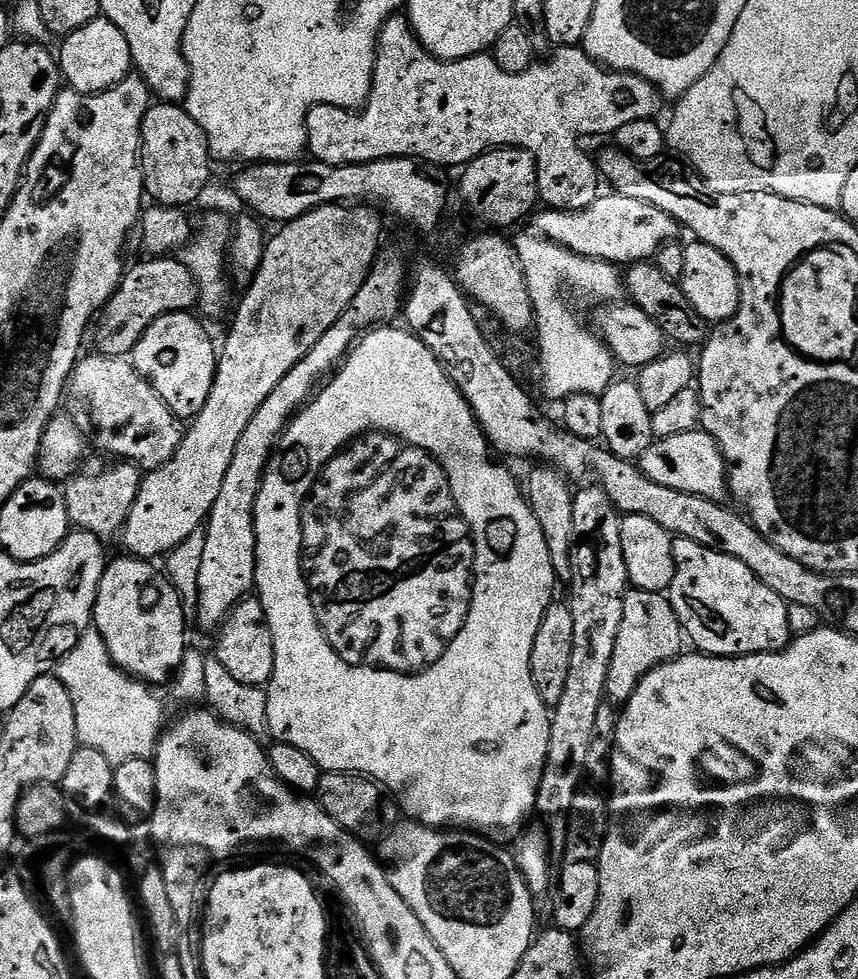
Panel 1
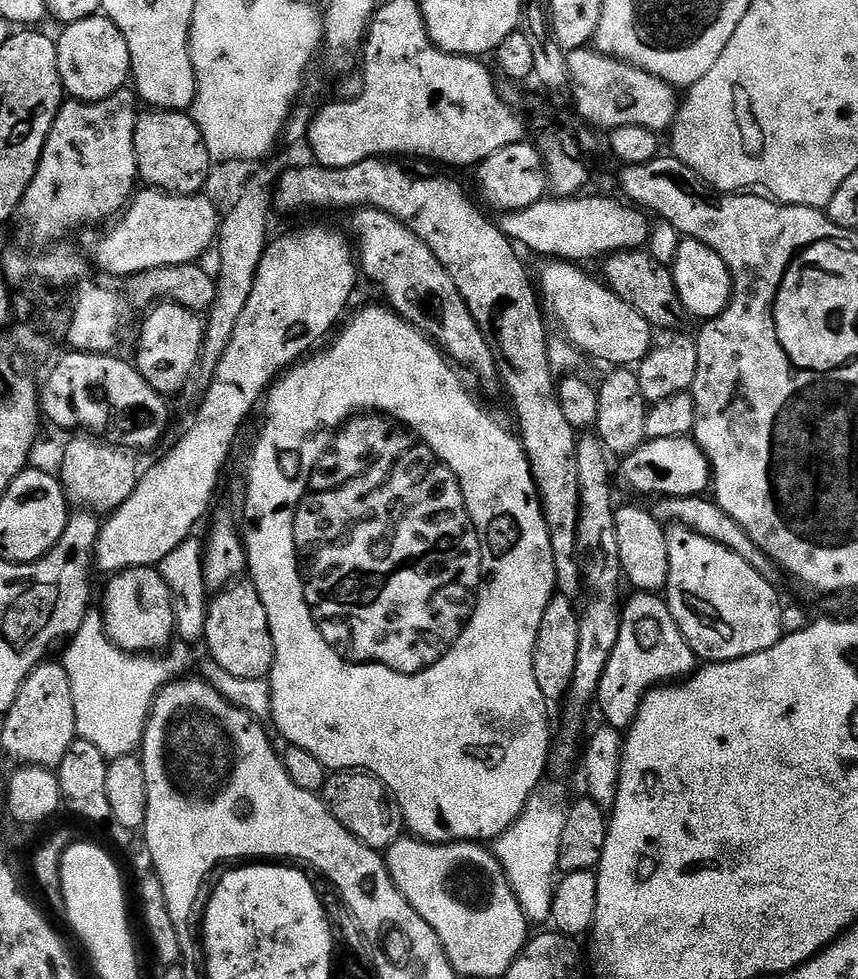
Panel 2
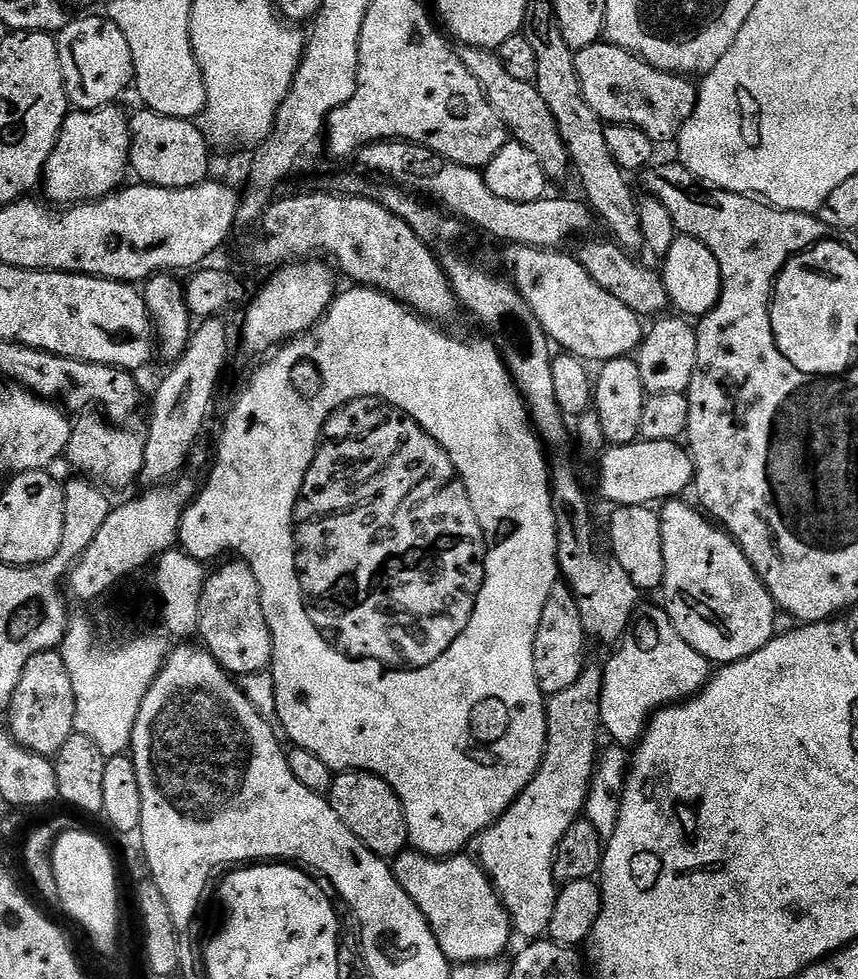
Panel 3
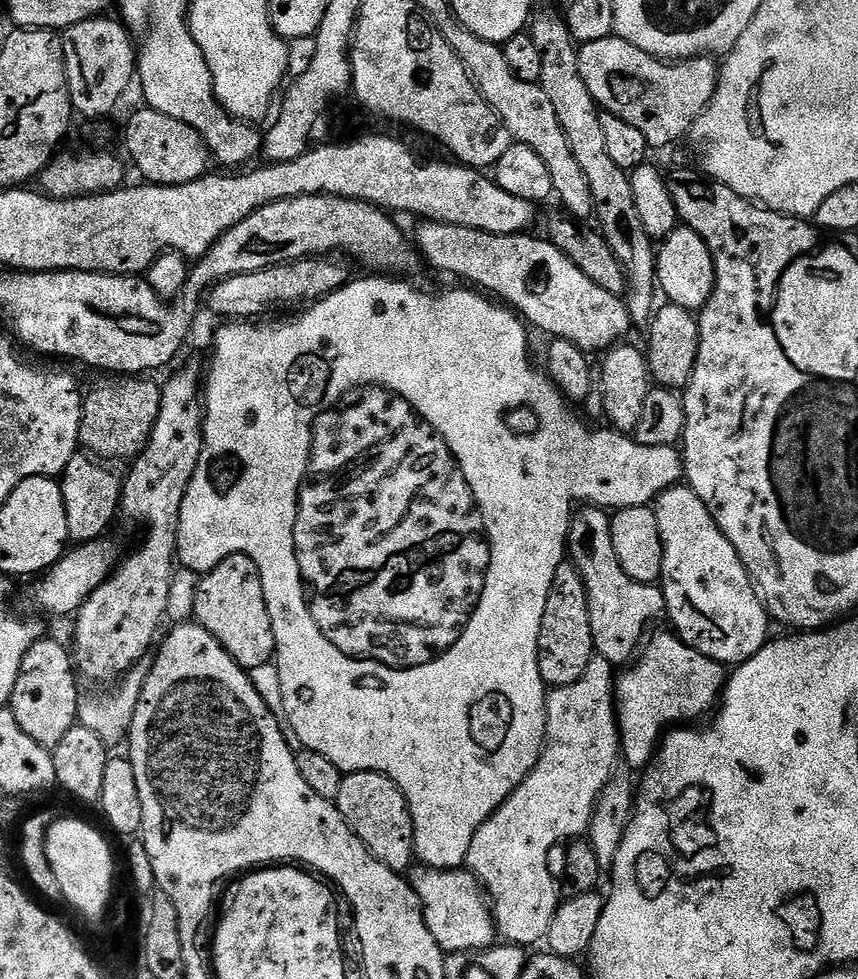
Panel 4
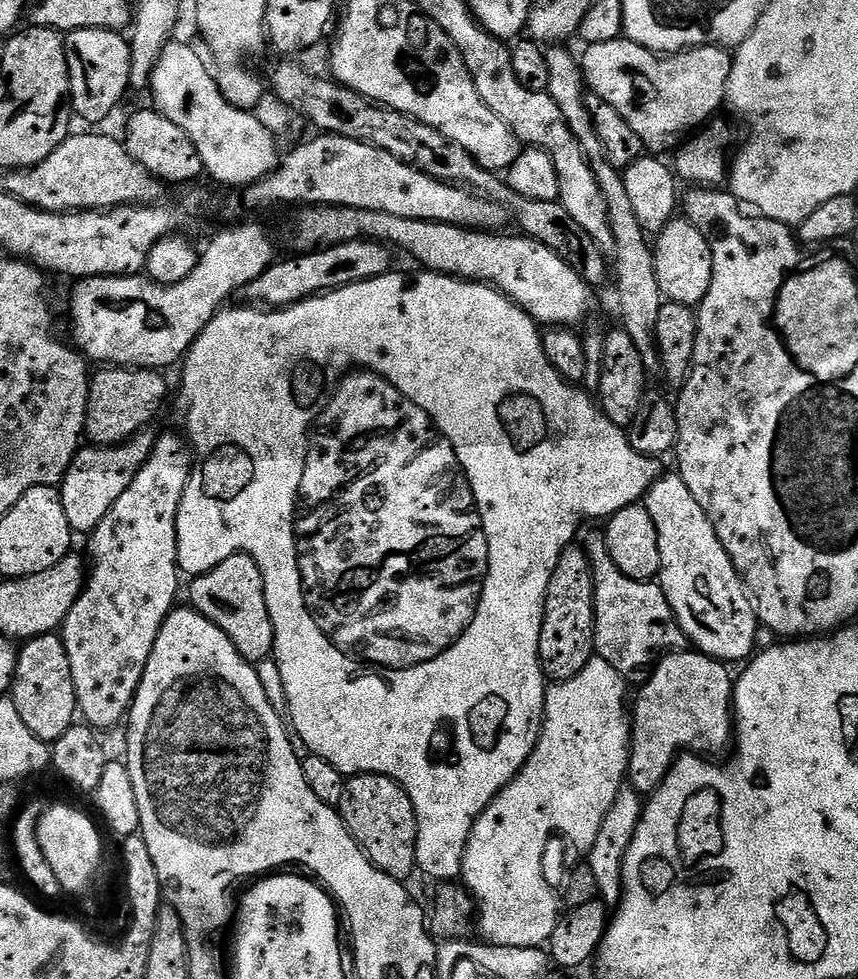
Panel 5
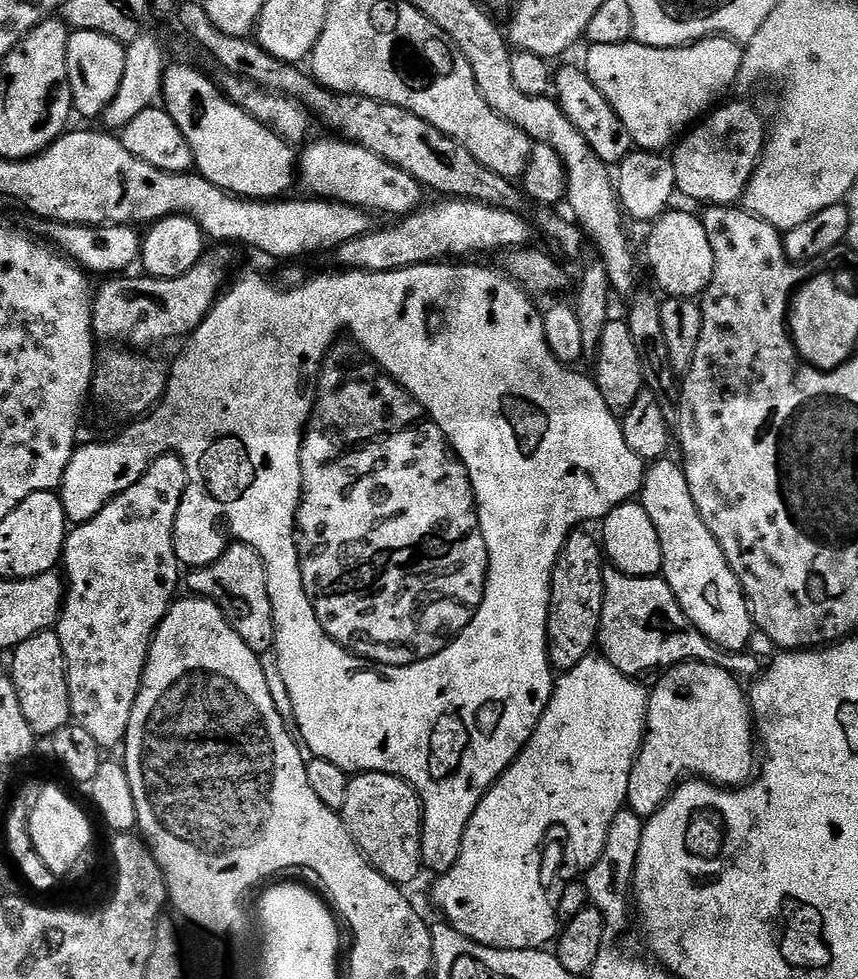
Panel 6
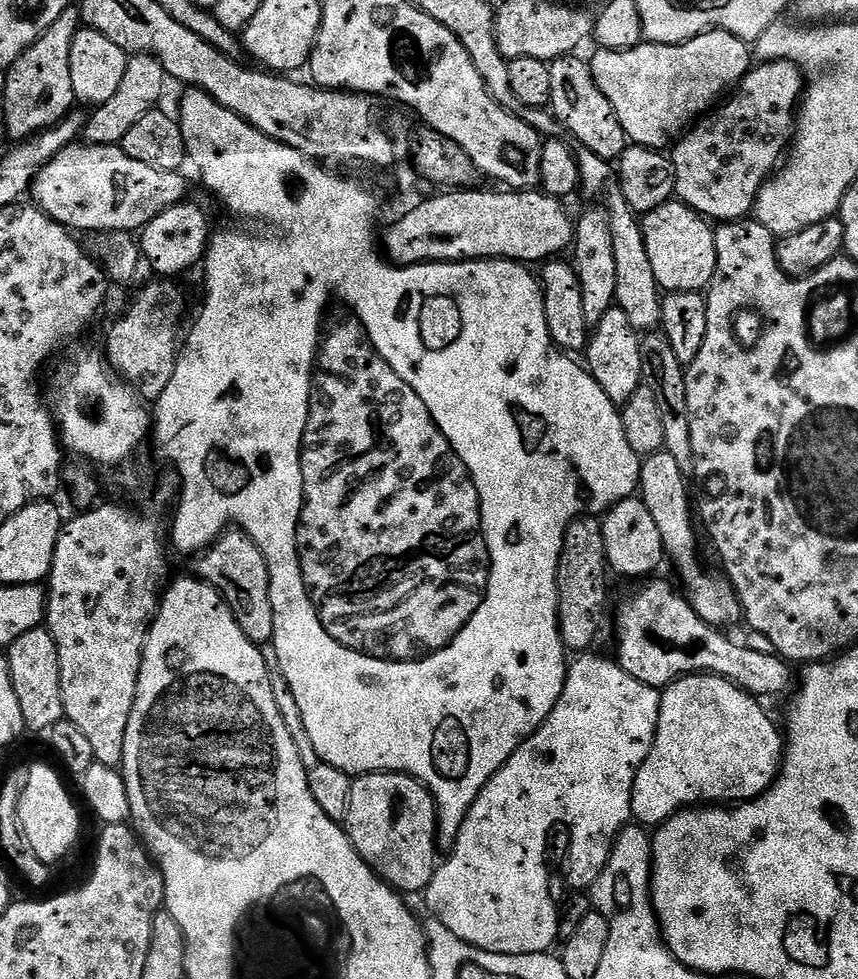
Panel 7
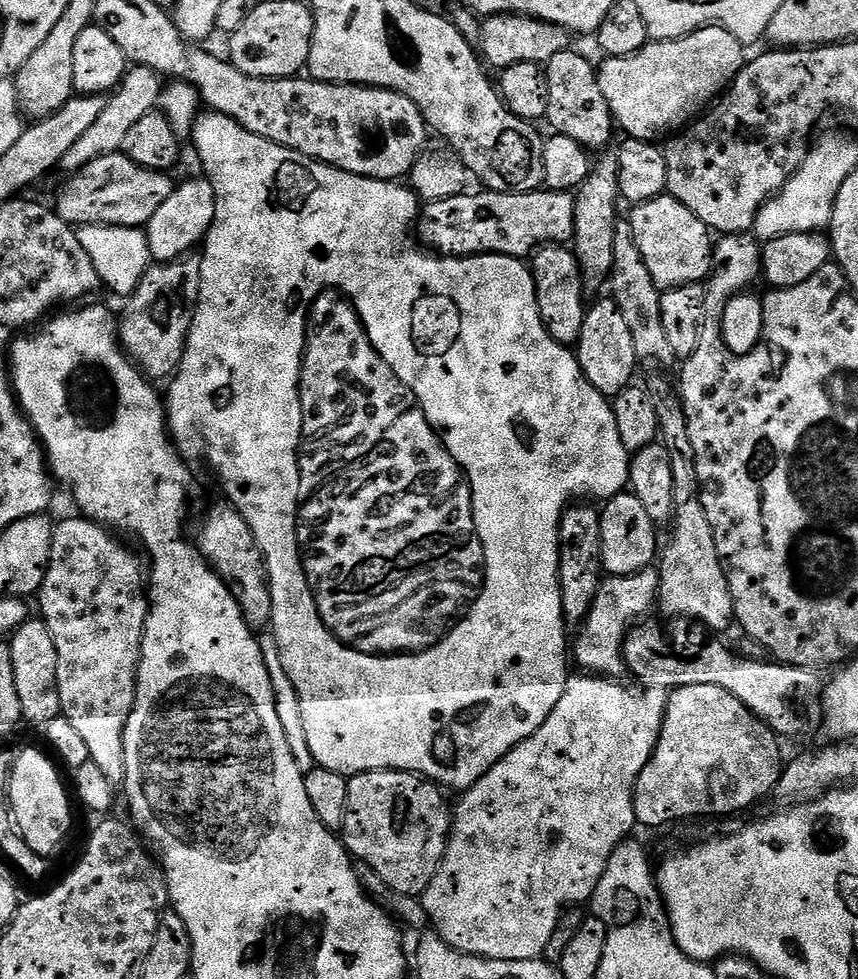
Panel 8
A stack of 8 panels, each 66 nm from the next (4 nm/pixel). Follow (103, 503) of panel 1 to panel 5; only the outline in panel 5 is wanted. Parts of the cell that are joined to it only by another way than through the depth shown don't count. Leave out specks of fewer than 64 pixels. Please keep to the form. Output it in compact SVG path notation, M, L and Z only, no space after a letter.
M101 367L101 372L88 382L88 409L84 423L84 436L93 445L111 446L128 440L136 432L145 431L148 423L160 412L168 396L165 373L155 368Z

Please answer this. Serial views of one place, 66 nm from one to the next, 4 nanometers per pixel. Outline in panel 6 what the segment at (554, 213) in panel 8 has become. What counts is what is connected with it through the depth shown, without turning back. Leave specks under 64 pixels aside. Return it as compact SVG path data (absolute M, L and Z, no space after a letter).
M444 198L441 204L421 207L403 217L397 228L382 228L354 238L335 249L339 267L358 272L397 272L415 264L430 264L445 258L468 258L471 252L492 252L495 248L515 250L531 245L534 228L524 214L491 208L473 200Z

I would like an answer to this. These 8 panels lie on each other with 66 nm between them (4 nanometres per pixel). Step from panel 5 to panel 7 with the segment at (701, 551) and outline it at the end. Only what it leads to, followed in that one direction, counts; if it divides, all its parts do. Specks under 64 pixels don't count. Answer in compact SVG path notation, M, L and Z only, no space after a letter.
M656 452L652 456L643 457L638 496L643 500L646 510L650 510L650 515L658 526L658 534L662 534L665 557L669 561L673 560L677 570L680 571L680 580L684 583L683 591L686 593L688 603L707 624L724 630L727 629L727 624L741 619L740 599L723 575L715 576L714 573L707 572L696 557L696 536L692 533L694 514L690 509L690 490L689 487L688 490L686 488L684 476L685 471L678 466L678 462L674 462L669 452Z

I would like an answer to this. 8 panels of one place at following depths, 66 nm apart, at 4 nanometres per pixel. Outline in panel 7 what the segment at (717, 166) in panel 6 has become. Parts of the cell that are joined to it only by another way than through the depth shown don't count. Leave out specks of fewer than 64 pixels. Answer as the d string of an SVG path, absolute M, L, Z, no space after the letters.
M765 60L749 70L727 97L728 104L721 103L715 110L709 111L675 141L670 159L679 203L693 208L712 222L745 219L751 213L748 211L757 207L756 195L760 193L760 187L781 167L789 151L805 87L806 80L800 67L789 60Z

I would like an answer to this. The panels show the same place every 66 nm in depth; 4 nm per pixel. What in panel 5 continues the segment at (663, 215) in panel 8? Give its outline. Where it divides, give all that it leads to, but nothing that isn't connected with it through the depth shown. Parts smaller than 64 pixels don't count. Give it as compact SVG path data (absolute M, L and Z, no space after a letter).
M674 218L655 237L654 251L658 286L665 301L699 306L710 290L712 277L712 251L708 245L708 237L687 218Z

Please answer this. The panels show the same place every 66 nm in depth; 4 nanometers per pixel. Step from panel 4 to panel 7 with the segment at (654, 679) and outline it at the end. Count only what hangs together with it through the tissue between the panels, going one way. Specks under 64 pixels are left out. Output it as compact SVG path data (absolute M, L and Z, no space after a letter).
M709 672L679 676L663 689L656 737L646 762L642 762L634 778L632 820L641 826L659 826L675 812L691 806L735 806L768 791L779 775L786 740L760 704L763 703L757 697L742 691L737 684Z

